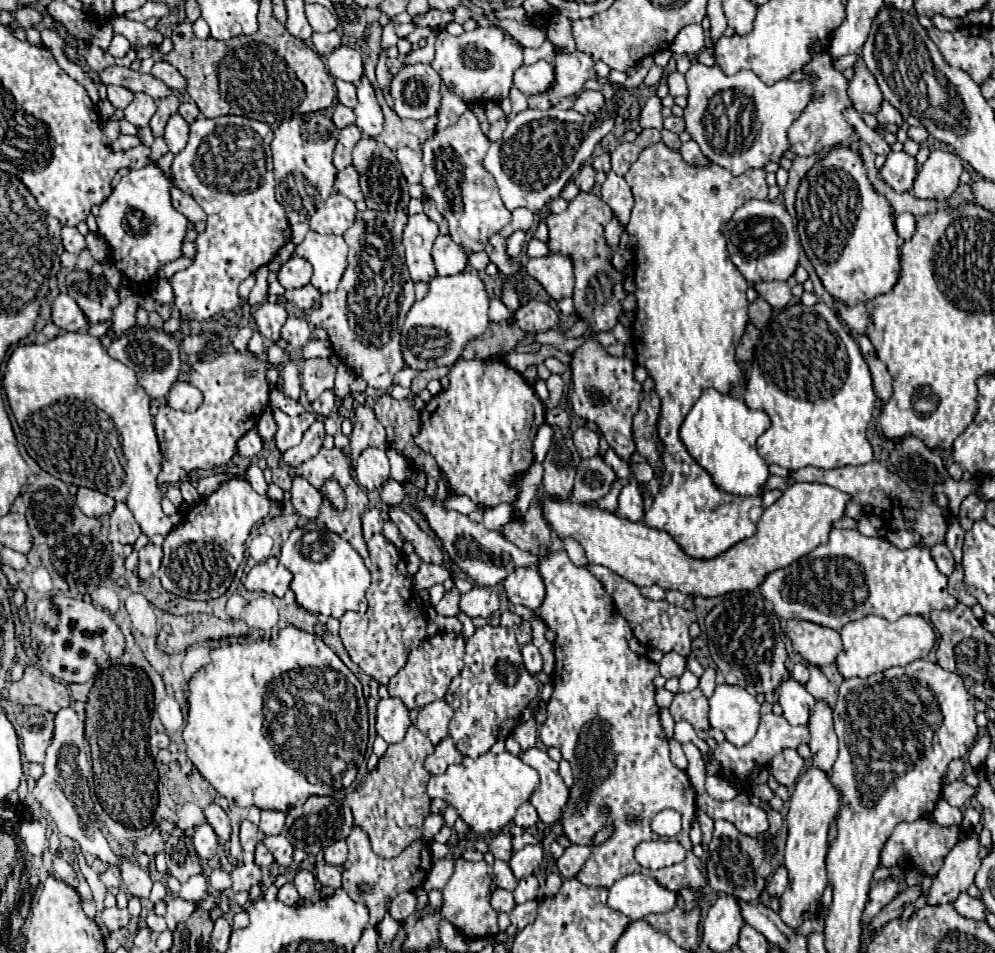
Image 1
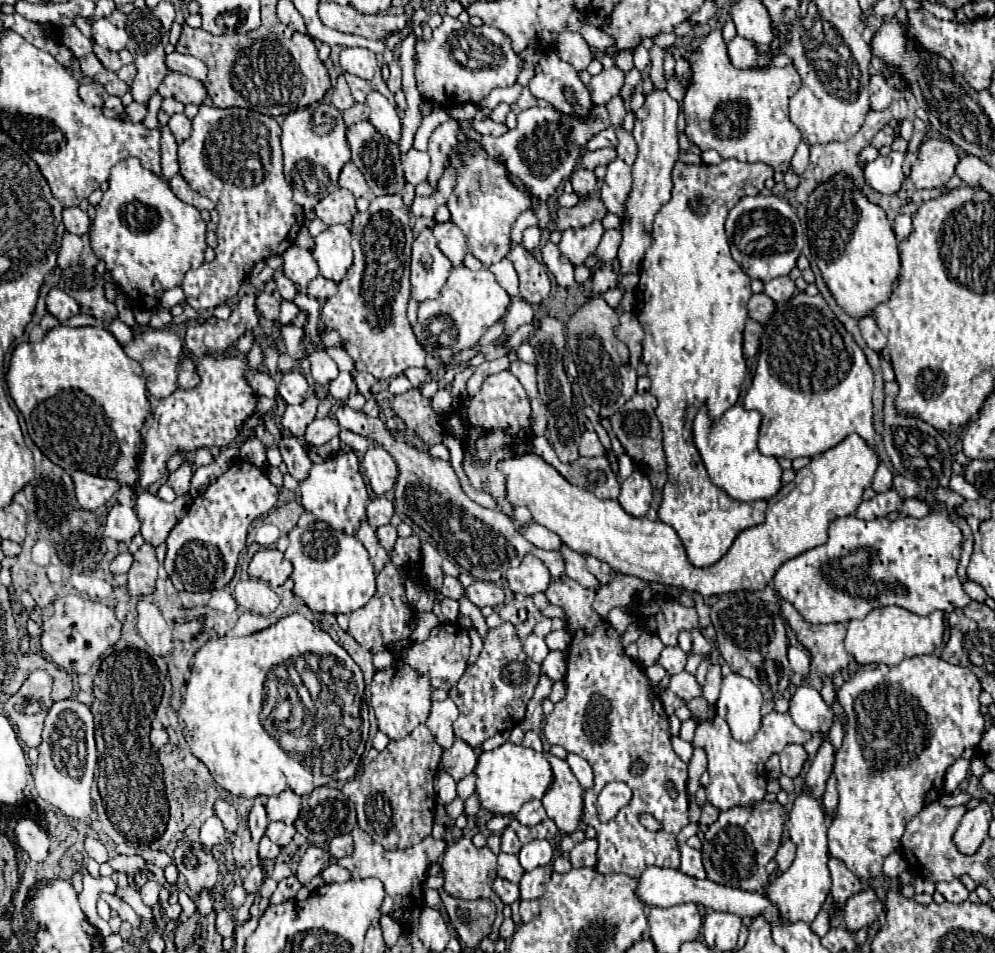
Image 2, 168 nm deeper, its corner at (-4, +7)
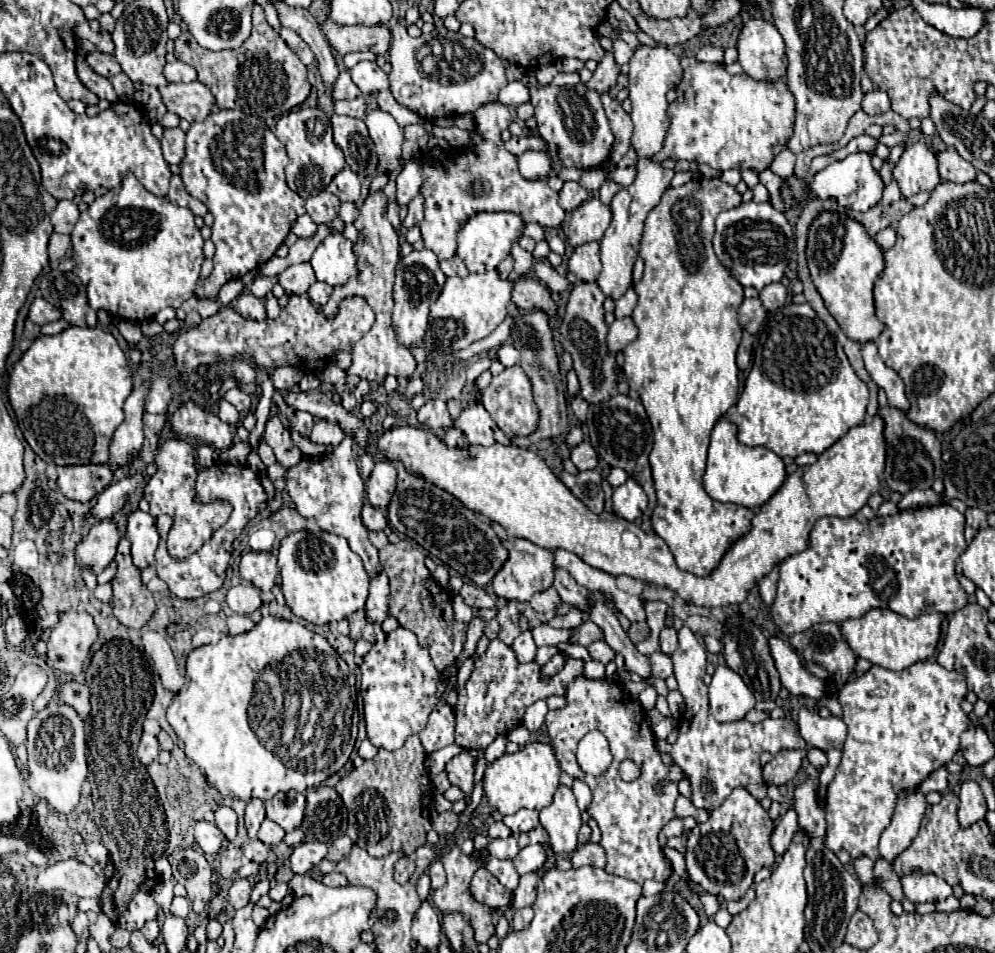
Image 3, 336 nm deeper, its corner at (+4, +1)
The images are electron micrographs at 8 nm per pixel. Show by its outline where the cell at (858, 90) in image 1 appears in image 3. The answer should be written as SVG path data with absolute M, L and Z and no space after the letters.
M872 91L872 93L864 95L862 109L864 109L868 115L886 113L886 111L890 111L890 97L888 97L884 91Z

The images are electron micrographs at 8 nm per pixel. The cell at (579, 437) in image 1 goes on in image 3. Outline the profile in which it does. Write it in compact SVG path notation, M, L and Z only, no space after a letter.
M588 441L576 445L572 449L570 459L578 467L578 471L588 471L588 469L594 469L598 465L598 457L596 457L596 453L594 453L594 449L592 449L592 445Z

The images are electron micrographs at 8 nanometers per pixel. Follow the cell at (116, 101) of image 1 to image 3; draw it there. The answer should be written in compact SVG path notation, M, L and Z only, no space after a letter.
M78 55L78 59L76 59L76 71L78 71L80 81L82 81L92 93L96 93L100 99L108 99L110 103L118 101L112 83L110 83L106 77L100 77L98 73L94 73L94 71L88 67L88 63L86 63L86 59L84 59L82 55Z

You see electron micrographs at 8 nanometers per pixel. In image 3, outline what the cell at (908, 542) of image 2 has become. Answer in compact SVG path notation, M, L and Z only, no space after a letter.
M948 503L920 509L906 509L890 517L874 517L874 521L860 523L856 517L838 519L822 517L810 531L814 541L808 549L790 555L780 563L780 579L776 599L772 603L772 619L782 633L794 635L810 629L814 623L842 623L846 619L858 619L870 609L890 607L892 611L914 619L920 613L954 613L968 603L968 595L962 589L954 571L956 559L968 547L964 541L964 515Z

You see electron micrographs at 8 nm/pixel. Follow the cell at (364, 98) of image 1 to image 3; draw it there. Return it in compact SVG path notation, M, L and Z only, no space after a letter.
M374 109L366 115L366 125L370 129L370 137L374 141L376 157L380 161L378 169L382 169L388 177L392 177L402 159L402 141L404 133L390 113Z

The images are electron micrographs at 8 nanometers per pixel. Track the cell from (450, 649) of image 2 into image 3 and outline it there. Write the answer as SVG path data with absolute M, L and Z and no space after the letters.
M402 539L396 545L380 549L380 563L390 577L390 615L400 623L400 627L416 633L418 641L428 647L438 673L442 673L444 667L460 655L468 625L454 619L452 595L434 581L432 573L424 565L424 559L426 555L422 547L412 539Z

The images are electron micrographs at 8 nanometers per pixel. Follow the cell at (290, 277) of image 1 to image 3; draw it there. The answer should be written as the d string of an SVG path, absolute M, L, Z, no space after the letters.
M310 263L290 265L278 275L278 283L286 289L286 295L304 295L314 281L316 277Z

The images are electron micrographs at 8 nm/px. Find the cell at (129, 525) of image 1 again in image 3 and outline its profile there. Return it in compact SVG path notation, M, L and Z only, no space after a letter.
M104 519L90 527L88 537L76 547L76 563L88 567L94 575L100 575L116 555L116 545L120 541L118 527L112 519Z

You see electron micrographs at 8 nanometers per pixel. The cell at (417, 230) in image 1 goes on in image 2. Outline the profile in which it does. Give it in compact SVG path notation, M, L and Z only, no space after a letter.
M426 227L418 233L412 245L412 263L410 263L410 281L412 281L412 297L418 301L438 297L442 285L450 275L452 263L438 249L432 229Z

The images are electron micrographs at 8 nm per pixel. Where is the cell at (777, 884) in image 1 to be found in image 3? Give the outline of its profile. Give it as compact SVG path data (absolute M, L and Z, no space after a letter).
M790 807L784 813L784 817L778 821L778 825L774 829L774 835L772 835L772 849L776 851L776 855L782 855L788 849L788 845L792 843L792 837L794 837L796 831L798 831L798 815Z

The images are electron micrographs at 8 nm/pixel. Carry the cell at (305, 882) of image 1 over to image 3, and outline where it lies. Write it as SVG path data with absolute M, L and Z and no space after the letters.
M320 841L300 843L298 847L294 847L294 851L290 855L292 871L298 875L304 875L304 873L312 871L324 857L326 857L326 845L324 843L320 843Z

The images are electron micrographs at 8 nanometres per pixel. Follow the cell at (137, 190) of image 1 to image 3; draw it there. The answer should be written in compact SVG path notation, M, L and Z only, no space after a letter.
M132 173L124 177L118 189L110 189L102 197L96 197L96 201L80 213L80 219L76 221L70 237L72 259L76 263L72 271L80 277L80 281L84 281L88 305L92 305L92 309L96 311L104 309L114 317L142 323L146 319L152 319L164 307L178 309L186 299L194 295L204 261L204 239L200 235L200 229L194 225L192 211L172 205L166 197L152 195Z

